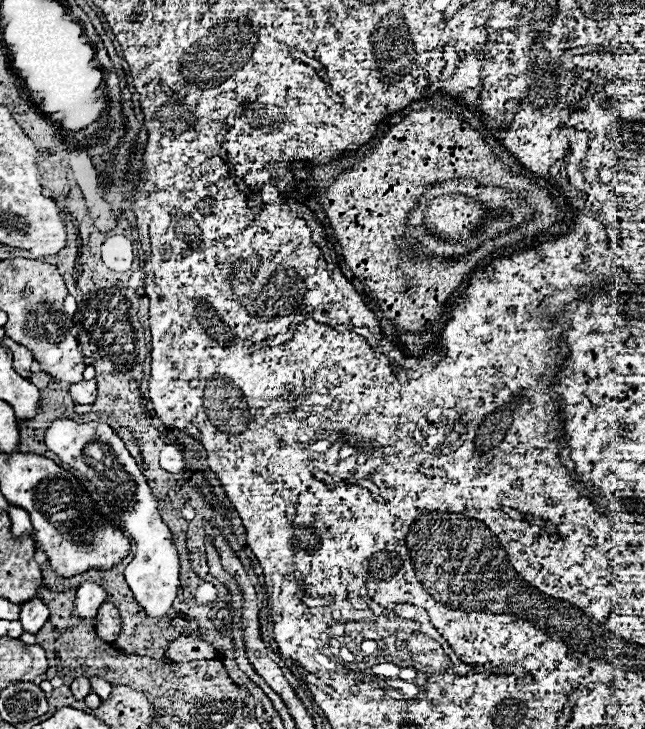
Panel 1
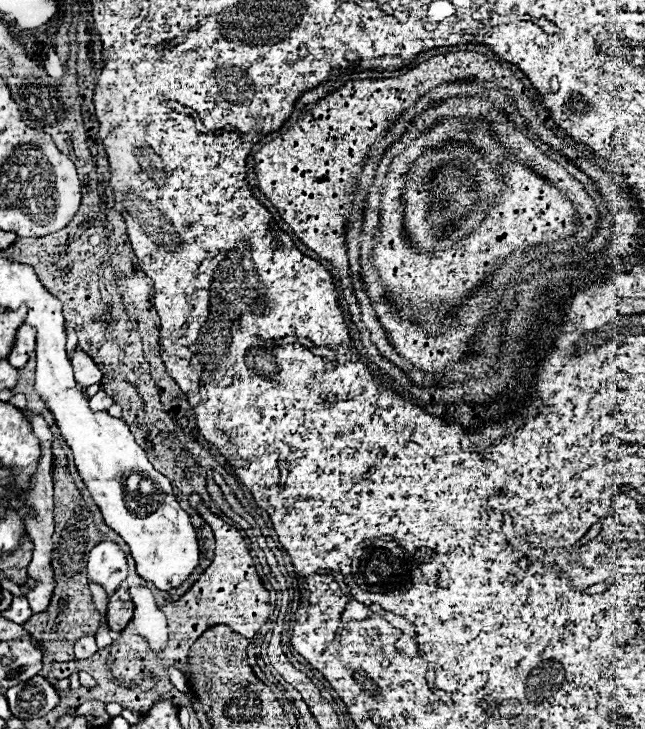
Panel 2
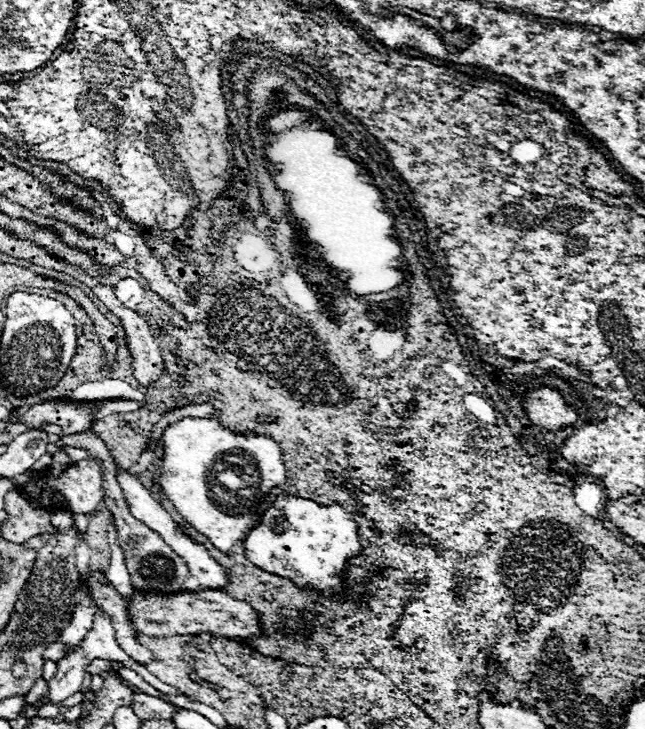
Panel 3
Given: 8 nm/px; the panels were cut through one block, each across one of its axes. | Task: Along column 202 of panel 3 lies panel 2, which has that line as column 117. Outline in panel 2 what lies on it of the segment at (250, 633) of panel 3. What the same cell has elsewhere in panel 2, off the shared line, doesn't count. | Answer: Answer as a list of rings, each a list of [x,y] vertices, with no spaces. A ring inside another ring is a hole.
[[[118,588],[118,592],[114,592],[110,596],[108,612],[106,612],[106,622],[108,622],[110,630],[122,632],[128,626],[128,622],[132,620],[132,612],[134,612],[134,604],[132,604],[128,590]]]

